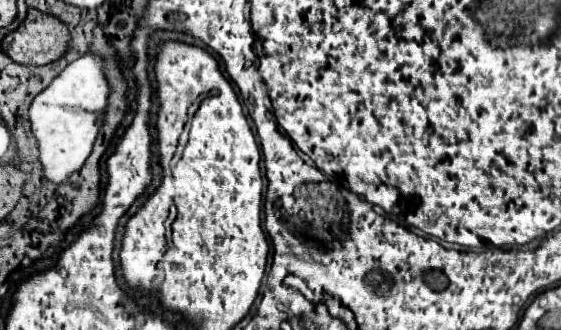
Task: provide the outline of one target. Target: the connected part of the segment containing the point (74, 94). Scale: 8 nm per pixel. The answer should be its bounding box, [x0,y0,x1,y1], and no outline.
[29,53,109,183]

